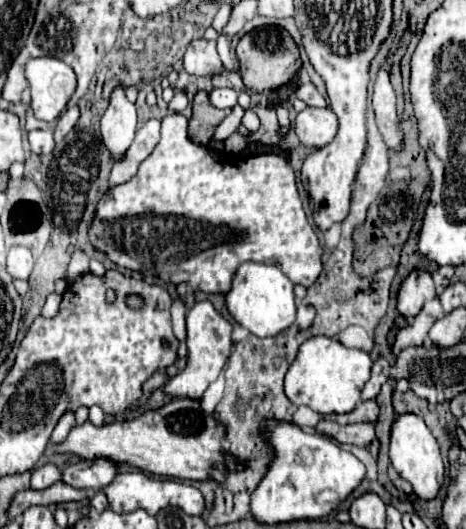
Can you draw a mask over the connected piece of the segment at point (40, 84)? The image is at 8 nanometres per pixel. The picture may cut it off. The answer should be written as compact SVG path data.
M39 57L27 61L25 77L29 81L35 117L41 121L57 119L75 93L77 81L73 69L55 57Z

